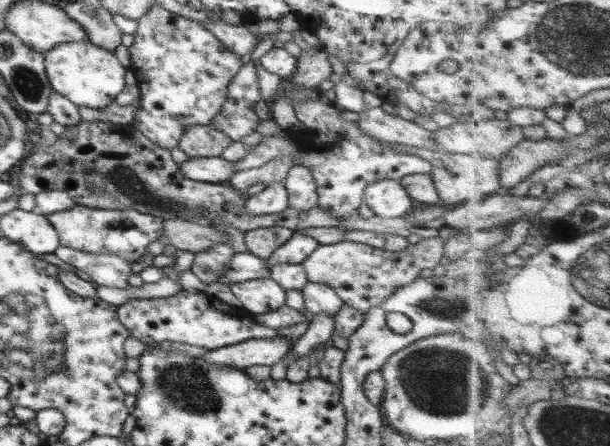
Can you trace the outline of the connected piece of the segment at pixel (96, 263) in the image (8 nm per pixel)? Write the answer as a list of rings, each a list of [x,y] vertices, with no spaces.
[[[59,245],[53,251],[54,257],[72,265],[91,277],[94,285],[126,289],[127,277],[131,273],[130,263],[109,253],[84,253],[77,249]]]

